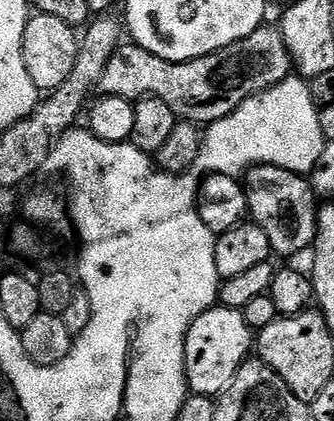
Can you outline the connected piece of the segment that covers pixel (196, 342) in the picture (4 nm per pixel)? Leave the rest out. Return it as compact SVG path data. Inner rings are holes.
M212 307L202 313L189 327L185 335L185 371L187 372L188 390L196 397L218 398L220 393L224 393L233 383L237 371L243 366L243 362L248 360L250 351L253 349L253 331L249 323L245 323L242 312L238 309L224 309L222 307Z

